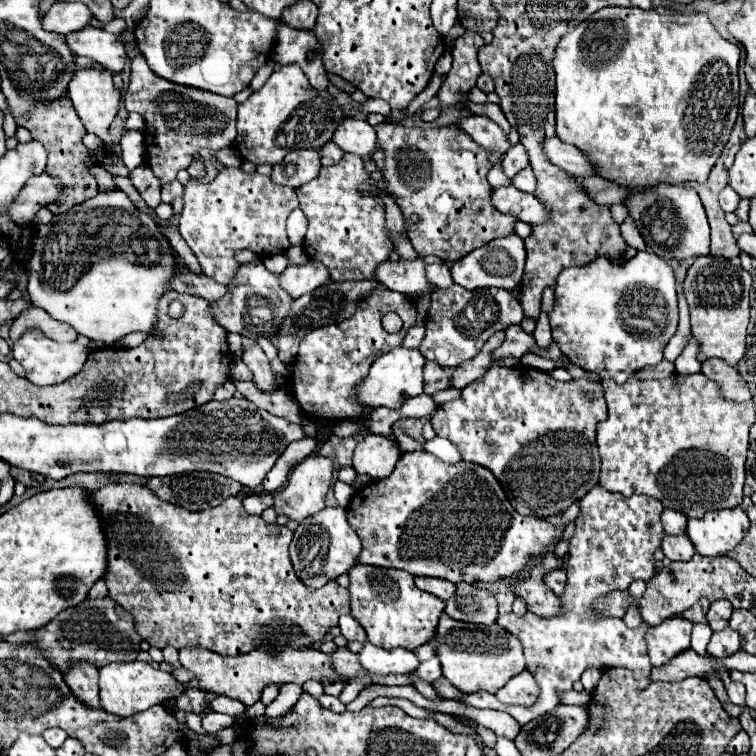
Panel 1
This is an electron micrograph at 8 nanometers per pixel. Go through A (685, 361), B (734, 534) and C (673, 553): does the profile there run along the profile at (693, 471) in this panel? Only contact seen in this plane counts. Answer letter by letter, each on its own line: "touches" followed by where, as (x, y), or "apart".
A: touches (687, 375)
B: touches (714, 510)
C: apart

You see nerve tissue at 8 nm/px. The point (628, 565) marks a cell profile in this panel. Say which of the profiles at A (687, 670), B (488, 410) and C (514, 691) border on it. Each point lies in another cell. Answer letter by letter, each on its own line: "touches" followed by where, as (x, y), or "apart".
A: touches (648, 674)
B: touches (589, 490)
C: touches (521, 704)

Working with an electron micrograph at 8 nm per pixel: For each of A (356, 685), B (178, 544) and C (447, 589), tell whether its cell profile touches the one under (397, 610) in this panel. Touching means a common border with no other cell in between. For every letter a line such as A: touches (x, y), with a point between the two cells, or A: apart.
A: apart
B: touches (349, 600)
C: touches (426, 591)

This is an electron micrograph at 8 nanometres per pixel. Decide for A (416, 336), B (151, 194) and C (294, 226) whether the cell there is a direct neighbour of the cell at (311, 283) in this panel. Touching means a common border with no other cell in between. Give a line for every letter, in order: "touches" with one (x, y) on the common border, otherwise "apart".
A: apart
B: apart
C: apart

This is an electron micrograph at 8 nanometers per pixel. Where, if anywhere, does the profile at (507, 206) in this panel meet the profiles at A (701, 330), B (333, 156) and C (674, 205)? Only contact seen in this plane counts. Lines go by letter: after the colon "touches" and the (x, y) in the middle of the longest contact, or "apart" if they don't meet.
A: apart
B: apart
C: apart

